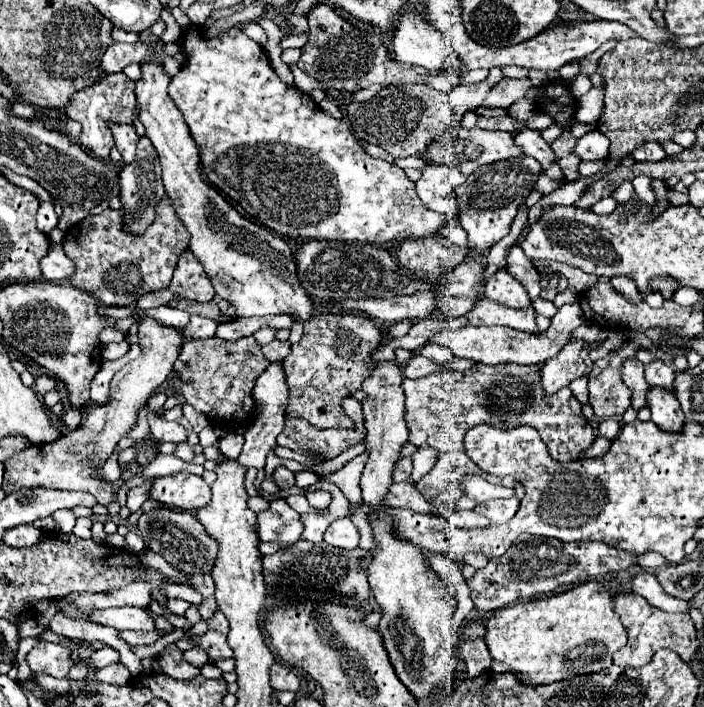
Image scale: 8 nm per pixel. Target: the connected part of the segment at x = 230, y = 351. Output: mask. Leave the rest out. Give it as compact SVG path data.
M219 337L187 339L173 371L179 375L179 391L189 405L203 413L219 429L241 429L253 421L253 385L269 361L253 337L225 341Z

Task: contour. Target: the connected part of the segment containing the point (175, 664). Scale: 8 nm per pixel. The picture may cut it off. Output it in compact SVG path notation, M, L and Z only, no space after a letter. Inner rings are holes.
M169 645L159 657L157 657L159 665L161 665L161 673L173 677L173 679L193 679L199 675L199 669L195 669L193 665L185 663L181 657L181 651L175 645Z

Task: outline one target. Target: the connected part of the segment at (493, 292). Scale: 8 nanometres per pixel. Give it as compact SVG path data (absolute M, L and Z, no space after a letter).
M505 269L497 271L487 283L485 283L485 291L483 291L485 299L491 299L499 305L505 307L513 307L513 309L523 309L529 307L529 295L527 291L521 287L521 283L517 283Z

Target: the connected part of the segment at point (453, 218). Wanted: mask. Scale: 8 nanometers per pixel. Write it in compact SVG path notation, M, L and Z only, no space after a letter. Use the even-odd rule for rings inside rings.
M425 165L415 187L425 207L447 215L447 223L458 223L459 207L455 189L465 179L467 177L453 165Z

